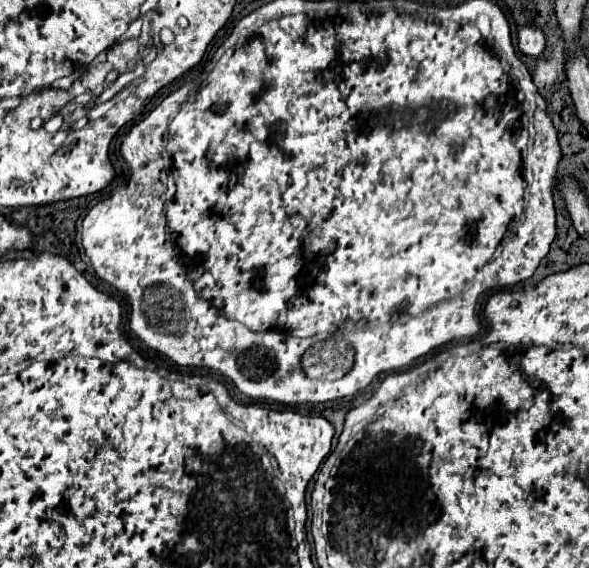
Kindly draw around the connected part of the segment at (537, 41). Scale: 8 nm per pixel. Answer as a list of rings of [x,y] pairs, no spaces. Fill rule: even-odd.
[[[529,24],[529,26],[521,26],[519,32],[517,32],[517,38],[519,38],[519,50],[527,56],[541,56],[543,48],[545,48],[545,36],[543,32]]]

